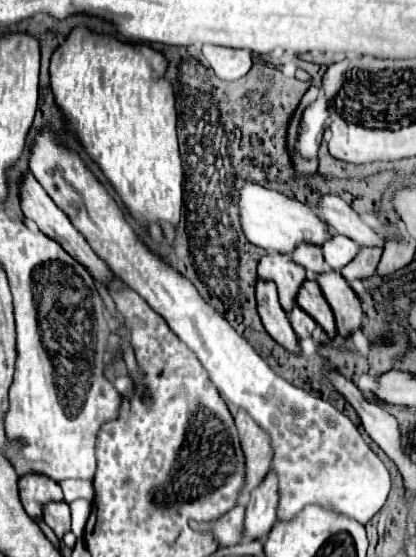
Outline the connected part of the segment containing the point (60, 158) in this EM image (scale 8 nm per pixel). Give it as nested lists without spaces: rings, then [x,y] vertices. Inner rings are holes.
[[[42,130],[36,138],[30,154],[30,172],[56,206],[68,214],[94,252],[108,262],[112,272],[138,292],[196,354],[220,396],[248,412],[248,416],[266,430],[274,450],[272,470],[278,476],[278,520],[290,522],[304,506],[318,504],[348,518],[356,518],[360,524],[370,522],[388,498],[390,474],[350,418],[338,412],[330,402],[292,386],[272,372],[226,318],[202,300],[190,280],[182,278],[136,238],[118,204],[84,166],[80,156],[58,146],[48,130]]]

